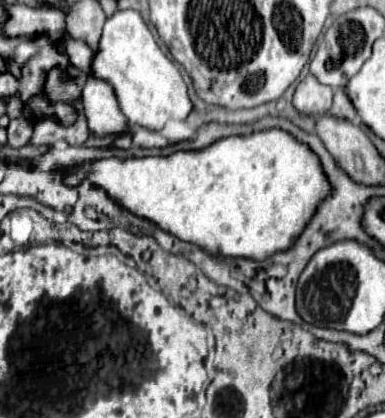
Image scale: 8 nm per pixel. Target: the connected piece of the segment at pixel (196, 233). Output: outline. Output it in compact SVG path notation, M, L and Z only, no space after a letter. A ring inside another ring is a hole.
M282 130L230 136L200 152L176 152L162 158L108 158L68 172L64 182L80 184L80 180L86 178L96 186L104 186L108 196L120 202L126 210L158 224L162 230L180 240L200 246L208 254L252 260L264 260L284 248L290 248L292 240L296 240L296 236L304 230L304 224L308 224L308 216L312 216L316 204L330 192L318 156L306 144L300 144Z

